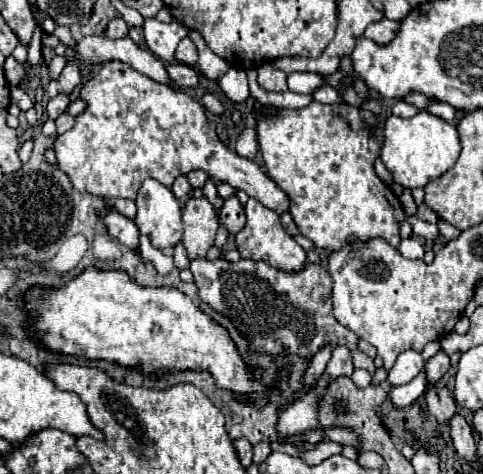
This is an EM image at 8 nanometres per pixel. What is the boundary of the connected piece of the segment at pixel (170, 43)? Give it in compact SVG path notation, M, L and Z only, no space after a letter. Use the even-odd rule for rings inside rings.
M147 18L145 26L145 42L147 48L163 62L169 64L179 64L179 60L175 58L175 48L177 48L177 36L187 36L187 28L183 24L163 24L155 18Z

